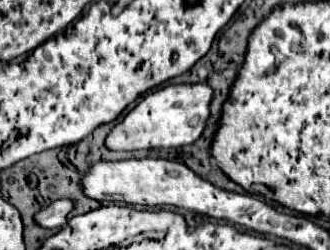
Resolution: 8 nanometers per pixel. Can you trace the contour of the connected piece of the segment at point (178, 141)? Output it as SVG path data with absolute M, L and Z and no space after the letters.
M206 83L166 85L148 93L106 137L106 147L114 151L136 149L176 149L194 143L206 129L214 91Z

